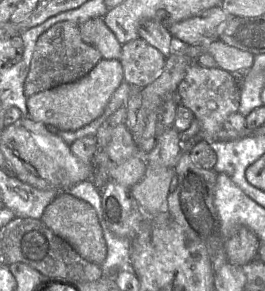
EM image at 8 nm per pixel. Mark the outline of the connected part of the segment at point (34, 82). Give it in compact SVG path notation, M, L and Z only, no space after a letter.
M58 22L42 33L36 42L24 82L24 94L28 98L41 91L75 82L86 76L101 59L100 52L82 40L79 24Z

